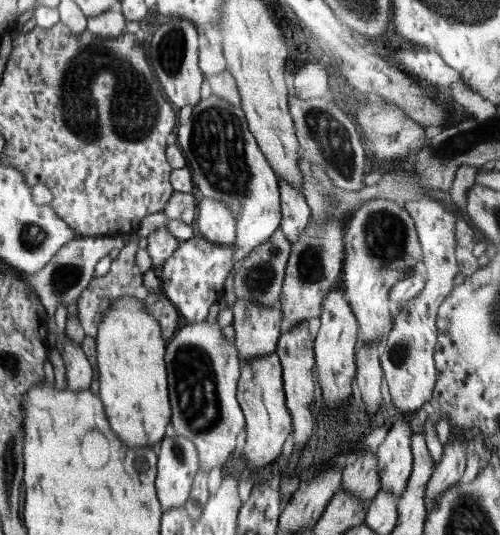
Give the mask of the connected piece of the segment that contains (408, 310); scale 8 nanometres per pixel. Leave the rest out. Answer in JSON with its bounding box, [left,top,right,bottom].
[380,198,459,416]

